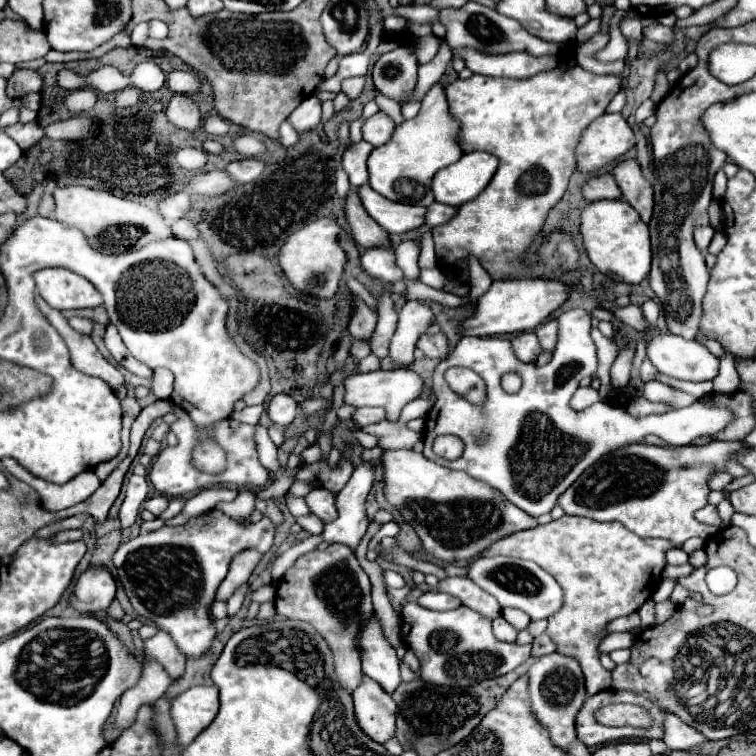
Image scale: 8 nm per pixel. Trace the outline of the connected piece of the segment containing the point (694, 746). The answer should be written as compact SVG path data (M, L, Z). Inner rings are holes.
M667 714L663 742L671 750L699 750L707 742L707 738L683 720L679 720L675 714Z

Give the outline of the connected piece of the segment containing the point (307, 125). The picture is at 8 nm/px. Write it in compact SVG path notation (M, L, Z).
M309 96L305 98L297 108L295 112L289 116L291 124L295 126L295 130L299 134L307 132L307 130L313 130L319 120L321 120L321 100L317 96Z

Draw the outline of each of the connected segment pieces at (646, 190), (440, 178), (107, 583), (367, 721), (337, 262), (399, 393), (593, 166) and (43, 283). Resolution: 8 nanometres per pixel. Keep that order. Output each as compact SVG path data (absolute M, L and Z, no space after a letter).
M625 160L615 170L613 176L623 192L623 200L629 202L639 216L649 222L653 214L653 186L643 180L641 166L637 160Z
M467 152L455 164L439 170L433 178L435 200L449 206L461 206L489 184L497 170L497 158L487 152Z
M91 566L79 576L69 596L69 606L77 614L95 614L107 610L113 598L115 598L115 580L111 572L103 566Z
M363 676L361 686L353 694L353 704L357 724L371 740L385 744L395 736L397 704L375 680Z
M319 218L317 222L311 222L301 230L293 232L283 244L279 252L279 264L297 290L317 298L331 298L337 292L339 280L347 264L347 254L339 246L341 230L343 228L337 224L335 218Z
M401 368L401 370L375 370L375 372L367 372L367 374L353 374L349 378L345 378L345 396L343 402L351 404L351 406L381 406L387 410L389 420L397 420L403 406L415 398L419 398L423 390L423 380L421 376L417 376L413 370Z
M603 114L585 130L575 150L577 172L591 174L635 146L635 134L621 114Z
M47 268L35 274L39 296L57 310L77 310L77 308L97 308L103 304L101 294L95 286L63 268Z

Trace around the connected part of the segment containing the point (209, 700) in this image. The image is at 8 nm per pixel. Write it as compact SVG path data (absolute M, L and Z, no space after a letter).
M193 686L171 702L171 716L177 728L179 744L189 746L219 712L217 686Z

